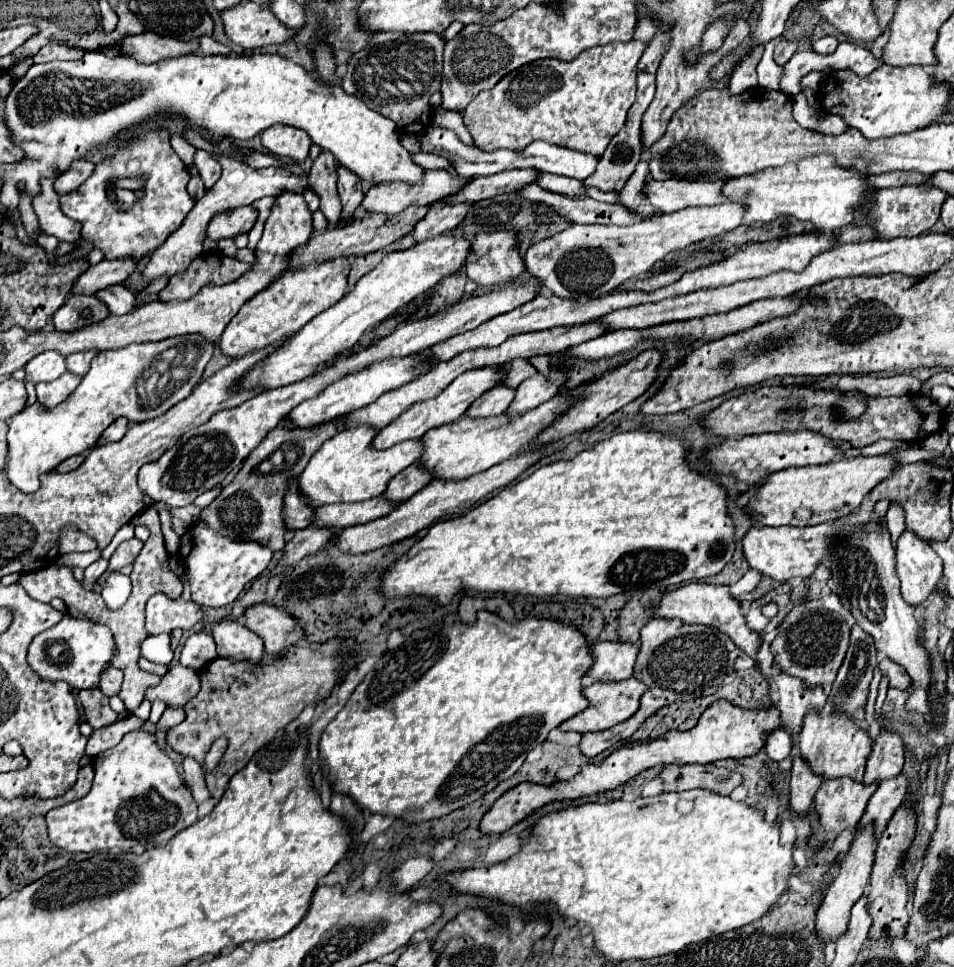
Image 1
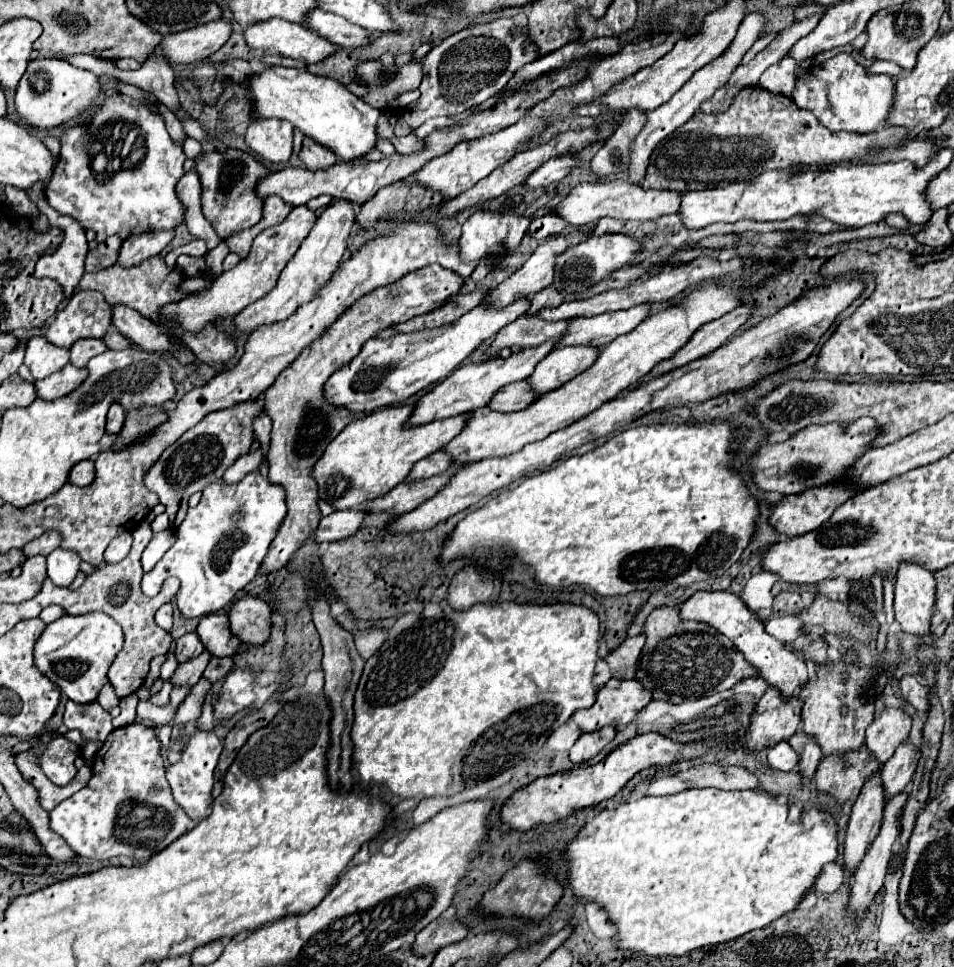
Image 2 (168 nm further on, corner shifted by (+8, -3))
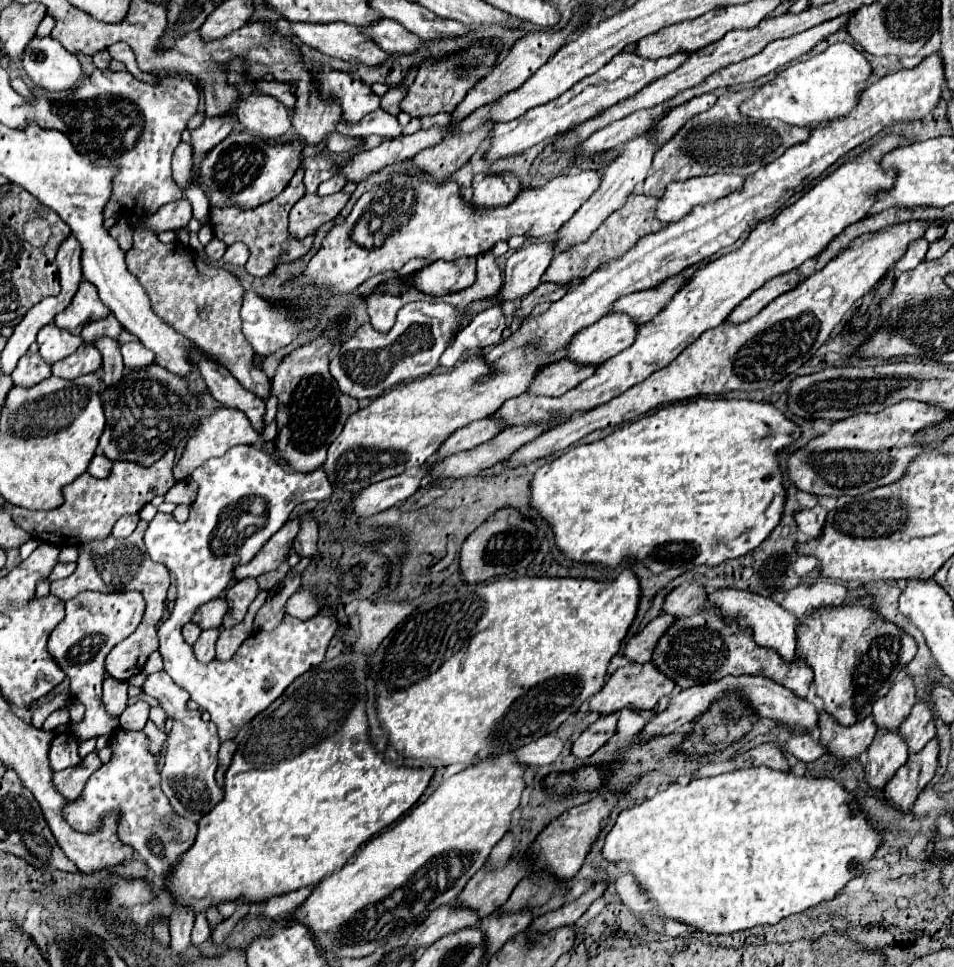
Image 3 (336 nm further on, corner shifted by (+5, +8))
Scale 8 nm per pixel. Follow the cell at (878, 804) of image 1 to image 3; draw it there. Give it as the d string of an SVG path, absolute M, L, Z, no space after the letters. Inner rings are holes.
M918 701L916 707L912 707L910 715L902 721L900 733L906 737L910 745L910 753L920 751L932 737L936 737L936 725L934 725L934 713L928 703Z

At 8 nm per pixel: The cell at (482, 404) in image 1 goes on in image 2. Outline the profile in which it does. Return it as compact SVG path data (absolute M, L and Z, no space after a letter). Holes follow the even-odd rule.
M513 382L495 394L489 400L487 408L495 410L495 412L515 412L515 410L523 410L533 400L535 400L535 396L525 382Z

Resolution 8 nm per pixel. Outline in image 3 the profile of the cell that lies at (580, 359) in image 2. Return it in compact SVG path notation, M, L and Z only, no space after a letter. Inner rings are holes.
M610 313L606 317L602 317L598 323L594 323L592 327L586 327L584 331L580 331L578 335L574 335L574 339L568 343L568 359L576 361L576 363L604 363L610 357L618 355L620 351L628 349L634 339L638 335L638 323L634 323L632 317L624 315L624 313Z

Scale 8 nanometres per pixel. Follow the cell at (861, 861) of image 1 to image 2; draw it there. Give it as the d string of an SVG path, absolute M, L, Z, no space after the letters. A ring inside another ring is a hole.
M877 774L871 780L867 780L851 810L843 848L843 868L847 872L855 874L869 846L877 838L883 818L883 806L885 798L881 794L881 778Z

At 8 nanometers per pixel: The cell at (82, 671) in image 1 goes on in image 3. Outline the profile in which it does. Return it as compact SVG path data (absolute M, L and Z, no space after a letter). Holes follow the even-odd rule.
M84 591L74 599L66 601L66 617L60 625L56 625L56 629L48 639L48 649L52 657L70 679L72 695L86 707L84 719L80 723L72 723L70 727L70 731L78 737L80 743L116 731L118 727L118 719L108 719L108 715L104 715L104 705L102 705L104 659L114 645L118 645L136 631L136 627L142 621L144 607L146 603L140 591L124 591L124 593Z

